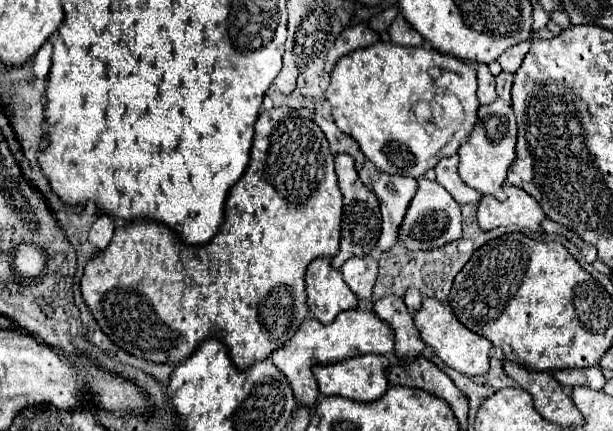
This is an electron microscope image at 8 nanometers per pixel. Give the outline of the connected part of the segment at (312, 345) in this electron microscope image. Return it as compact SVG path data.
M353 308L353 310L341 312L331 324L321 324L315 318L305 318L297 334L283 348L275 350L271 354L271 360L291 384L297 404L313 408L319 398L319 386L317 386L317 380L311 376L311 368L317 364L319 366L335 364L345 358L355 358L355 356L369 354L369 352L371 354L393 354L391 328L383 320L379 320L371 310Z

